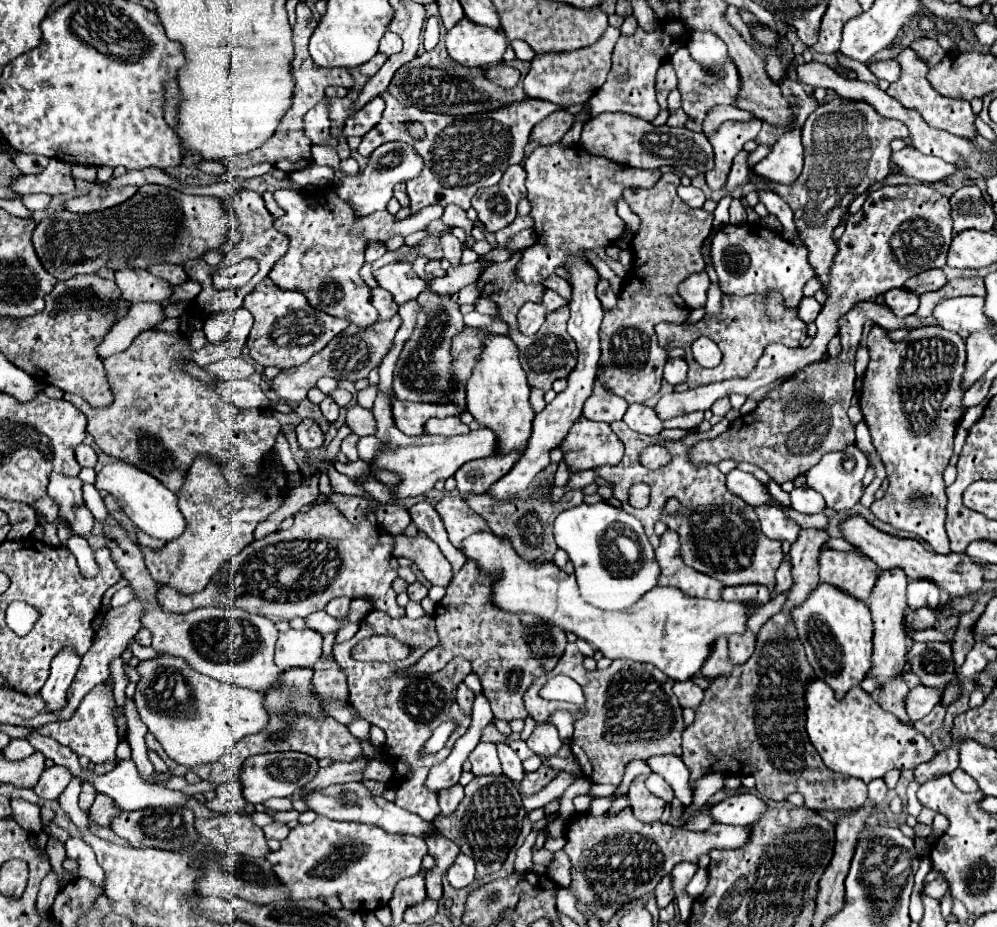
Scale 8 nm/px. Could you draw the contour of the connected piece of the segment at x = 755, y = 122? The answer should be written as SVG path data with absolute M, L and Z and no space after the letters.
M752 118L748 122L724 122L712 136L708 136L716 154L716 166L706 174L706 182L712 190L720 190L726 184L734 156L748 140L754 140L758 136L760 126L762 122L758 118Z

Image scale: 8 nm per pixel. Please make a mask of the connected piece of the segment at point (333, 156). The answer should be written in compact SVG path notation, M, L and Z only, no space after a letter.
M388 142L380 148L376 148L376 152L370 156L366 168L360 170L356 176L348 176L342 172L338 150L332 146L314 146L312 156L314 156L314 164L328 166L334 170L336 194L340 196L340 200L348 202L348 206L354 210L356 216L368 216L372 212L384 210L394 194L394 186L398 182L406 182L408 178L414 178L422 172L422 158L404 142Z

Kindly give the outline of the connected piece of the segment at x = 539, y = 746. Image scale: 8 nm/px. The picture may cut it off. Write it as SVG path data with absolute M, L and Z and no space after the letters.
M538 724L526 744L540 758L558 756L560 748L562 748L562 740L558 736L558 730L554 726L548 726L548 724Z

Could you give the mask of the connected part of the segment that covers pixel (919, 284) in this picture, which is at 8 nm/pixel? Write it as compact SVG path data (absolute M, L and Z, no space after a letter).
M940 268L928 270L928 272L920 272L920 276L914 276L912 280L908 280L902 288L908 288L908 292L916 292L918 296L930 290L940 290L946 284L946 276Z

